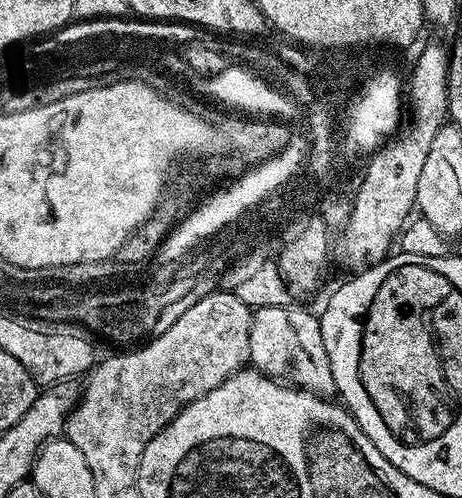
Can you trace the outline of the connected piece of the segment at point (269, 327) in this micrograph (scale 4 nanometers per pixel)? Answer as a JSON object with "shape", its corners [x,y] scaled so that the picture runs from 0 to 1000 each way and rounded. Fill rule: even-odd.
{"shape":[[[634,608],[600,610],[597,614],[580,614],[578,618],[556,620],[541,637],[541,719],[539,729],[556,739],[561,747],[569,747],[576,755],[604,767],[617,767],[621,773],[639,779],[654,779],[660,787],[682,787],[686,795],[703,795],[708,799],[725,793],[727,781],[723,761],[719,759],[719,735],[710,727],[710,703],[701,703],[701,679],[697,677],[697,647],[686,633],[680,635],[662,618],[636,618]]]}

